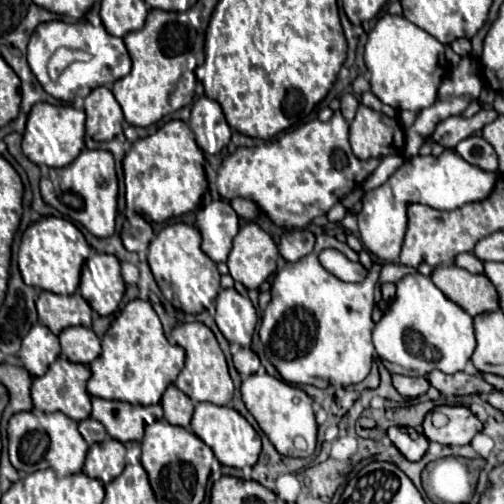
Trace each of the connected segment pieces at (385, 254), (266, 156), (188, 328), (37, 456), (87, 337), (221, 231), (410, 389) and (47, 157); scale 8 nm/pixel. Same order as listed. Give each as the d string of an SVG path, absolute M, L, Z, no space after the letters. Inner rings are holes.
M446 149L440 157L412 157L408 159L384 185L364 193L362 211L358 213L360 239L368 251L376 255L380 261L398 259L404 233L406 233L406 205L408 203L424 203L440 211L452 211L466 203L482 201L488 197L496 185L498 173L484 171L476 165L464 161L454 149Z
M336 111L330 121L314 119L296 129L278 133L264 145L236 149L236 153L222 161L216 185L224 199L240 195L256 201L262 213L276 225L304 227L360 187L378 163L380 159L376 157L366 161L354 157L348 143L348 123L342 113Z
M182 323L172 329L168 340L172 345L180 345L186 351L186 363L176 379L176 387L184 391L194 403L208 401L214 405L228 405L234 393L234 383L230 379L226 357L214 333L204 323Z
M36 409L12 415L8 423L8 453L18 471L34 473L38 469L54 469L62 475L78 473L84 465L88 443L78 431L78 423L64 413L40 413Z
M68 327L60 333L62 355L70 361L88 365L100 355L100 339L88 327Z
M224 199L212 201L196 215L202 238L201 249L216 263L226 263L238 233L238 215Z
M392 375L394 387L396 391L404 397L404 399L416 399L420 395L426 393L426 389L430 387L426 377L406 377L406 375Z
M36 103L28 115L22 151L36 165L48 167L64 167L78 157L84 147L84 121L86 113L82 109L74 109L70 105L50 105Z

